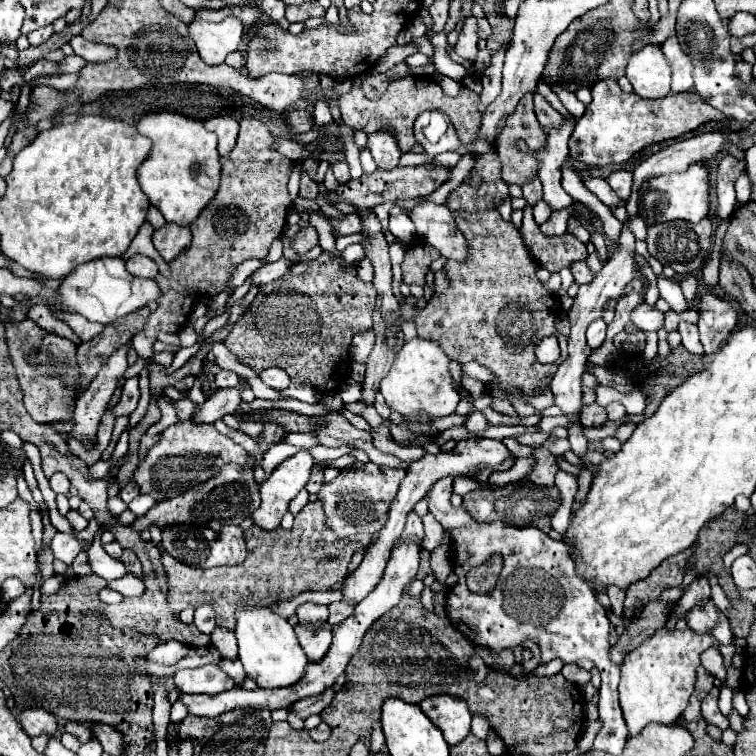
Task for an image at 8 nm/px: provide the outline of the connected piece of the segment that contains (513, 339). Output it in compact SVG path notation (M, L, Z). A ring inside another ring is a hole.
M496 209L484 211L484 213L454 213L454 219L458 223L458 229L466 237L470 257L464 263L446 261L444 269L448 271L452 285L442 295L430 299L428 305L420 311L420 315L414 319L418 335L438 341L444 347L444 351L450 355L450 359L458 361L460 365L464 365L468 361L478 361L480 365L490 369L498 381L496 385L502 391L506 391L508 395L512 395L520 401L532 399L546 389L546 387L536 387L536 383L542 381L544 377L554 375L554 369L558 367L556 363L552 363L552 365L538 363L538 359L534 355L536 345L544 337L556 335L560 341L562 355L568 355L568 349L566 349L568 337L556 333L558 301L538 281L538 277L536 277L538 265L534 263L534 259L526 251L518 229L512 223L502 221L502 217Z

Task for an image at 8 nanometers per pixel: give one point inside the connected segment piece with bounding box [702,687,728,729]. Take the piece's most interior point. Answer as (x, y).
(710, 712)

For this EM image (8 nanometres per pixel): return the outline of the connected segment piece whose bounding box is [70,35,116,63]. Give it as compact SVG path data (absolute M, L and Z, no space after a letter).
M72 37L70 39L70 45L74 49L76 55L84 57L86 61L90 63L98 63L98 61L108 61L112 57L116 57L116 49L112 49L110 45L104 45L104 43L92 43L92 41L86 41L84 37Z

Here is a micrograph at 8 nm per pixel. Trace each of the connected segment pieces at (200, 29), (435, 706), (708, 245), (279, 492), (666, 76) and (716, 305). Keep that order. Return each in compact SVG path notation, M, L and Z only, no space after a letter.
M196 17L188 27L202 61L208 65L224 63L226 55L236 51L242 41L242 23L234 17L226 17L220 23Z
M450 695L428 697L420 703L420 709L444 733L444 739L450 745L458 745L470 733L472 715L468 711L466 701L458 697Z
M702 219L700 223L690 223L690 221L670 221L670 223L660 223L648 227L648 253L656 257L662 265L672 267L678 275L690 275L698 271L712 249L712 223L710 219Z
M302 447L296 455L282 461L266 479L266 483L260 485L262 505L252 515L260 529L268 531L280 527L280 519L288 511L288 503L298 495L300 489L304 489L312 467L314 457L306 447Z
M646 45L634 51L628 59L626 77L634 93L644 99L658 99L670 93L670 65L662 55L660 45Z
M702 287L698 299L694 301L694 309L700 311L698 331L704 351L710 355L720 349L730 331L738 323L738 305L736 301L728 301L724 297L714 295L708 287Z

